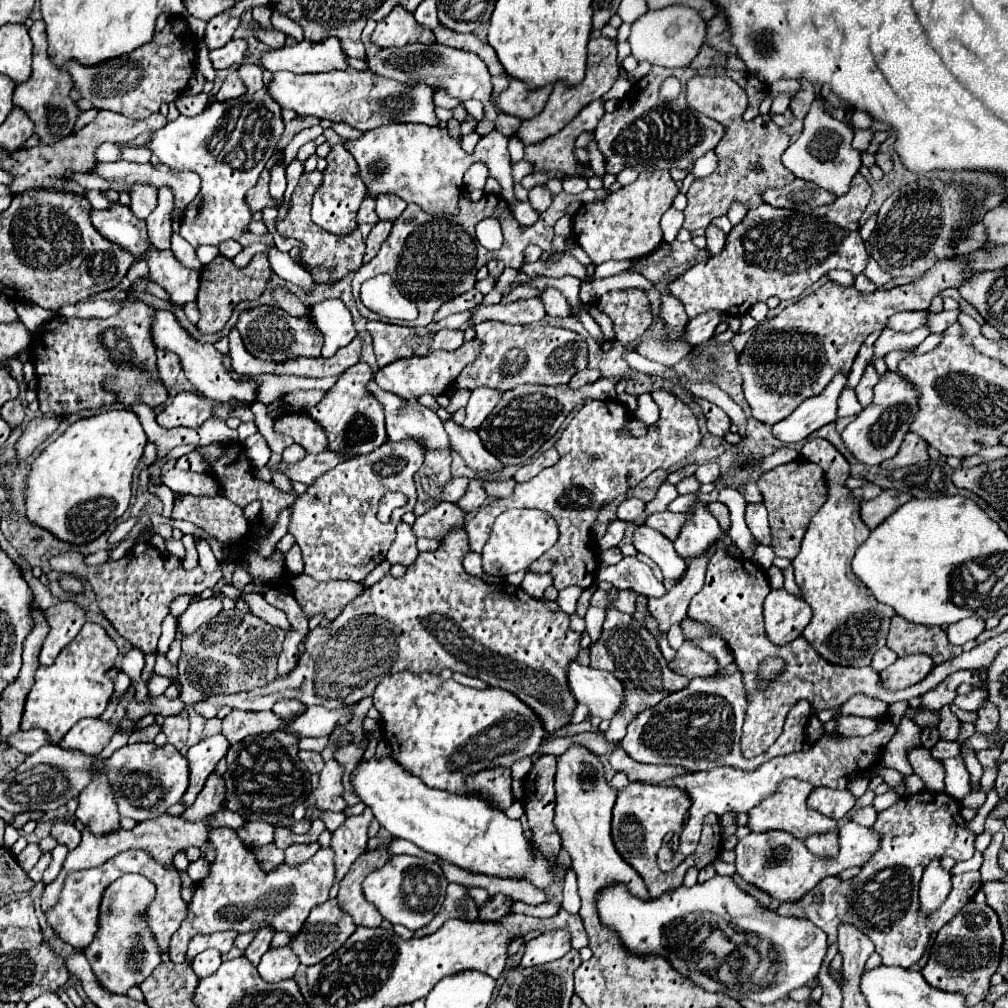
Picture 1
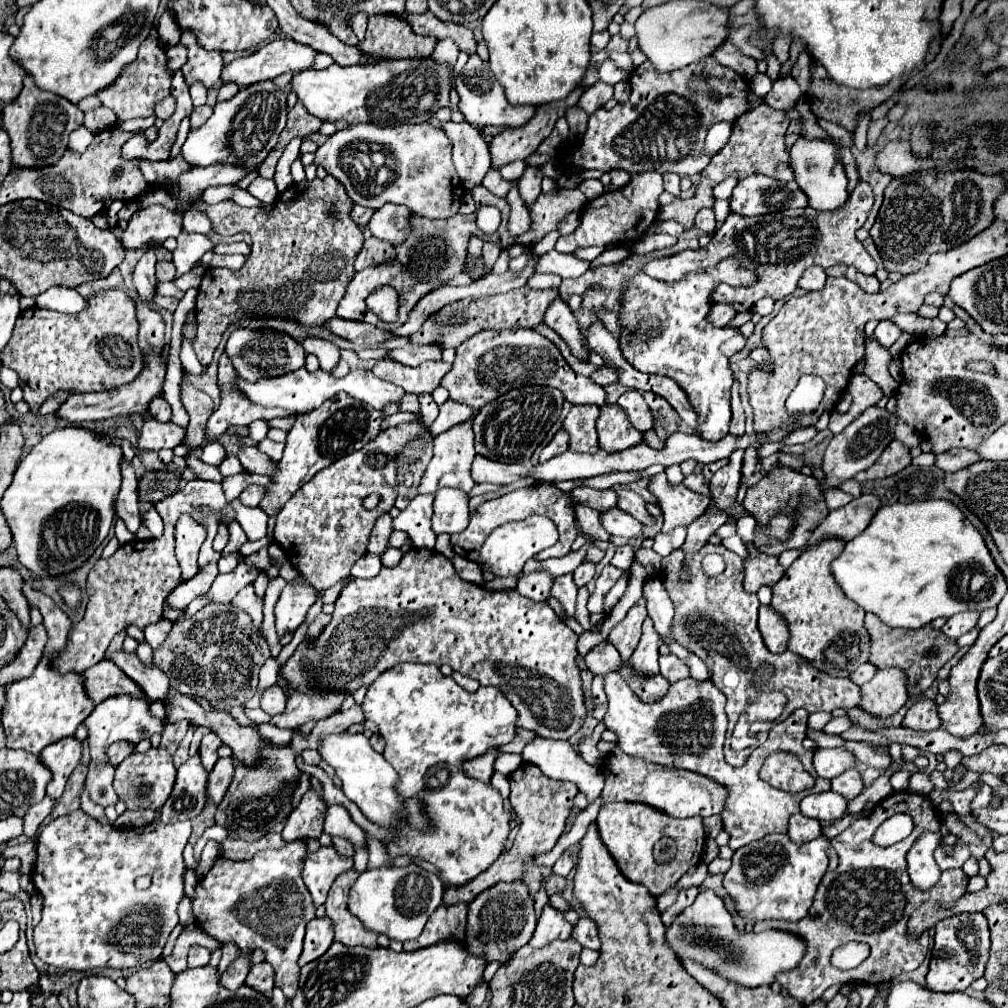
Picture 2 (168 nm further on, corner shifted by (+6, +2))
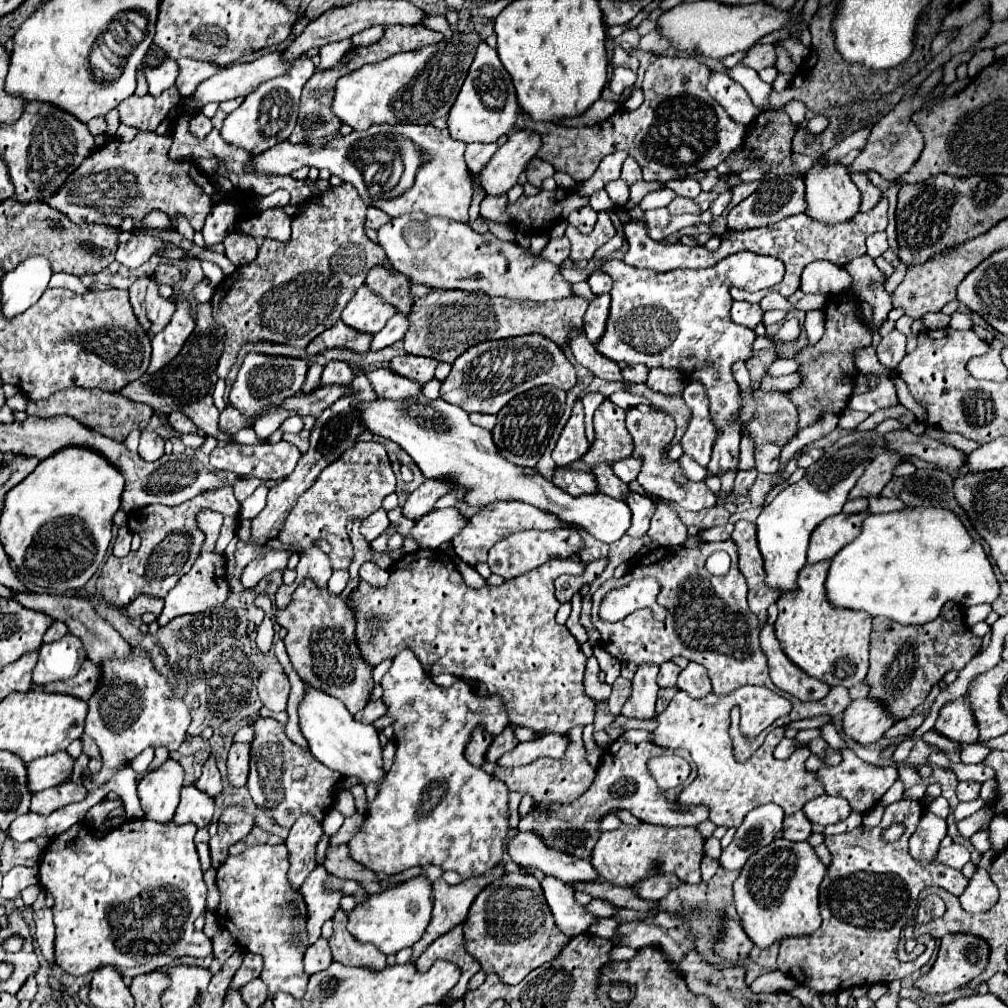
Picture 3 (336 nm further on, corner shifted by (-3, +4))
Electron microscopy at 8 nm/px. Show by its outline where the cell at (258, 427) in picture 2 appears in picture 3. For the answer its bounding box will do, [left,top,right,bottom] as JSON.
[279,415,303,433]

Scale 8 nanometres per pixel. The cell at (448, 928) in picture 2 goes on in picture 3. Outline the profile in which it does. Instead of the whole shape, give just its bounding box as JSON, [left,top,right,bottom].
[417,923,481,997]

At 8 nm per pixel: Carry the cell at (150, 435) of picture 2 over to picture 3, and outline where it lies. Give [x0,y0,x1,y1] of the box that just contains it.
[139,431,165,461]

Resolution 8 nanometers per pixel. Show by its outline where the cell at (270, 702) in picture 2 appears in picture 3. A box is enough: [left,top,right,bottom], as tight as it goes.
[259,663,289,711]

